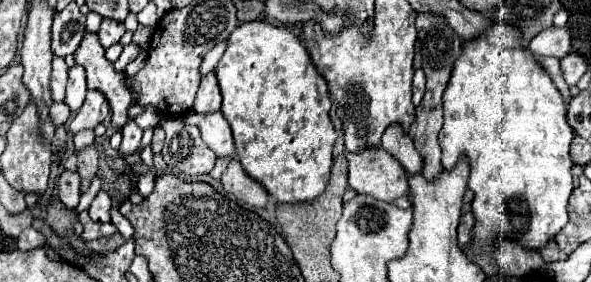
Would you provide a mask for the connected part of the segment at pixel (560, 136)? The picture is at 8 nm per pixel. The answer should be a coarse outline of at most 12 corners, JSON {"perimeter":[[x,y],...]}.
{"perimeter":[[518,27],[462,43],[442,95],[478,253],[566,225],[574,131]]}

